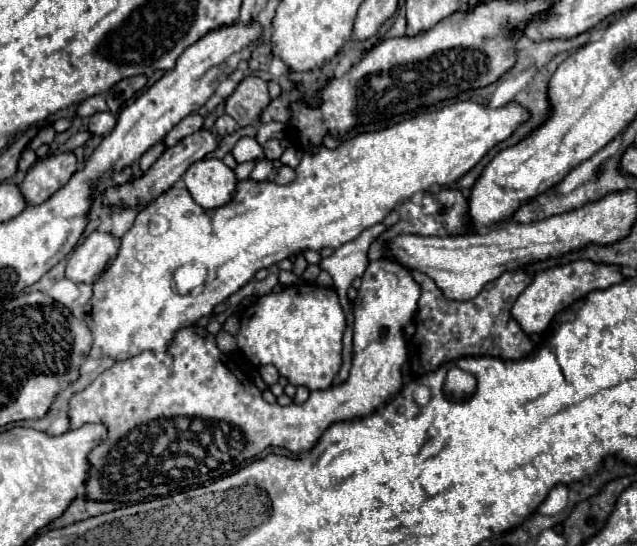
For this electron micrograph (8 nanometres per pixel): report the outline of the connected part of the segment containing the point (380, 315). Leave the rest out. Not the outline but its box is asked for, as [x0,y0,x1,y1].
[69,263,421,503]

